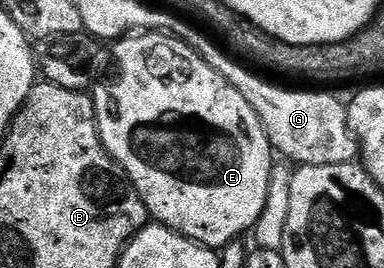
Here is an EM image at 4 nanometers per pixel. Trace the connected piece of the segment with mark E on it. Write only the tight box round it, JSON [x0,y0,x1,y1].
[93,30,273,250]

